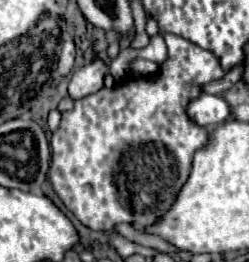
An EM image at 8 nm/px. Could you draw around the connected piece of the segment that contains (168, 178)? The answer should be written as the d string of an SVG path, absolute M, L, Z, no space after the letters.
M170 32L162 36L168 46L168 60L162 64L156 78L130 78L118 88L102 88L96 94L84 96L74 104L74 110L62 112L60 128L52 134L52 162L48 180L64 206L92 230L112 230L116 222L148 226L158 220L162 212L170 208L174 196L186 182L194 152L208 140L206 128L194 124L186 116L186 104L190 98L200 94L202 84L222 80L226 70L222 68L218 56L214 56L210 50L198 48L196 44Z

